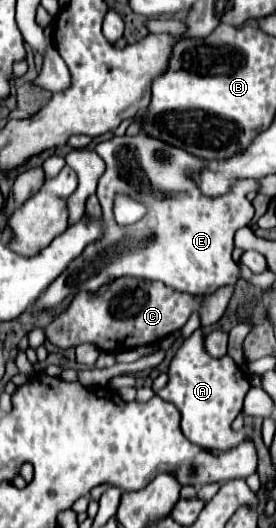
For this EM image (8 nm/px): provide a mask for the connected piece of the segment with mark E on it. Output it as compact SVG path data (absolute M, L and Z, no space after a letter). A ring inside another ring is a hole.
M123 135L101 141L95 151L107 165L97 185L103 215L113 215L113 195L117 195L117 191L129 191L131 195L137 195L137 199L145 199L145 203L149 203L149 213L133 227L109 227L109 239L87 247L85 255L75 259L69 265L69 271L49 285L49 291L45 291L31 307L33 315L57 307L73 293L73 287L77 285L73 281L79 281L81 291L97 291L103 285L129 275L161 281L167 287L193 297L205 297L225 285L235 285L239 267L231 259L233 235L253 219L253 205L245 195L258 191L257 181L241 179L229 195L223 195L221 199L201 199L193 183L185 179L185 167L201 167L205 161L185 151L177 151L177 147L165 147L165 143L157 143L157 139L145 139L145 135Z

